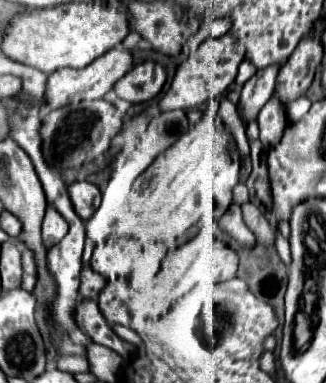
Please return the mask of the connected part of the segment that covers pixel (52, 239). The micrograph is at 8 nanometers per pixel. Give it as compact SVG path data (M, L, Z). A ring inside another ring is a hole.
M50 204L46 208L46 216L42 222L42 242L46 248L52 248L58 244L68 232L68 222L62 218L62 214Z

